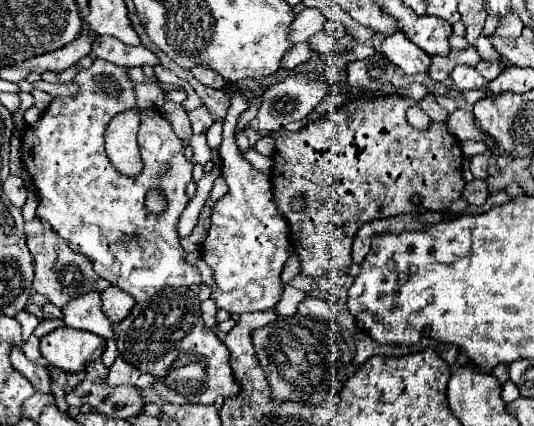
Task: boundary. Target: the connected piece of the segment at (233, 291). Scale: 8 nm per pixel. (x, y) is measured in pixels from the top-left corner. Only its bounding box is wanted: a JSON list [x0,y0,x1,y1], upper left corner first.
[202,96,290,312]

